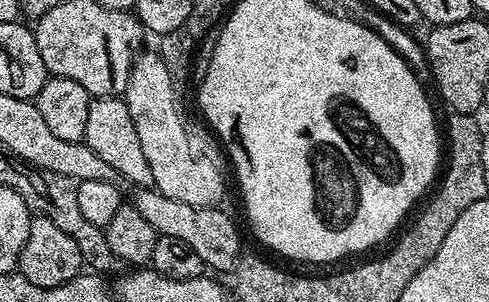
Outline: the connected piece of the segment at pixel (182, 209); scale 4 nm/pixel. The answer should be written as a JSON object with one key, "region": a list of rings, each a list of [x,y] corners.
{"region":[[[139,187],[134,192],[135,194],[129,197],[130,204],[135,205],[137,211],[141,211],[141,215],[159,232],[159,236],[181,239],[181,243],[189,243],[189,247],[193,247],[193,251],[201,255],[208,270],[216,269],[211,271],[227,275],[239,264],[244,252],[239,229],[235,226],[234,219],[229,214],[222,213],[219,207],[181,203],[181,199],[169,199],[169,195],[154,187]]]}

